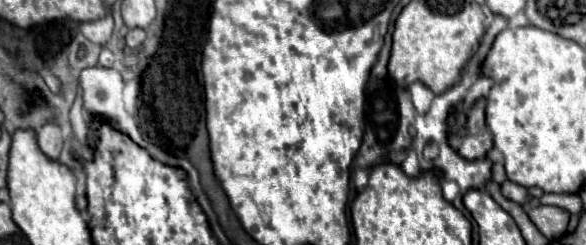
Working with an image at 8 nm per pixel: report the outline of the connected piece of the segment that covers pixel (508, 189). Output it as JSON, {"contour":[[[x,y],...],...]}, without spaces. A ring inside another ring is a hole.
{"contour":[[[505,180],[505,182],[503,182],[501,194],[503,194],[505,198],[509,198],[509,200],[521,204],[521,206],[529,202],[529,192],[527,192],[527,188],[523,188],[523,186],[519,186],[519,184],[511,182],[511,180]]]}

